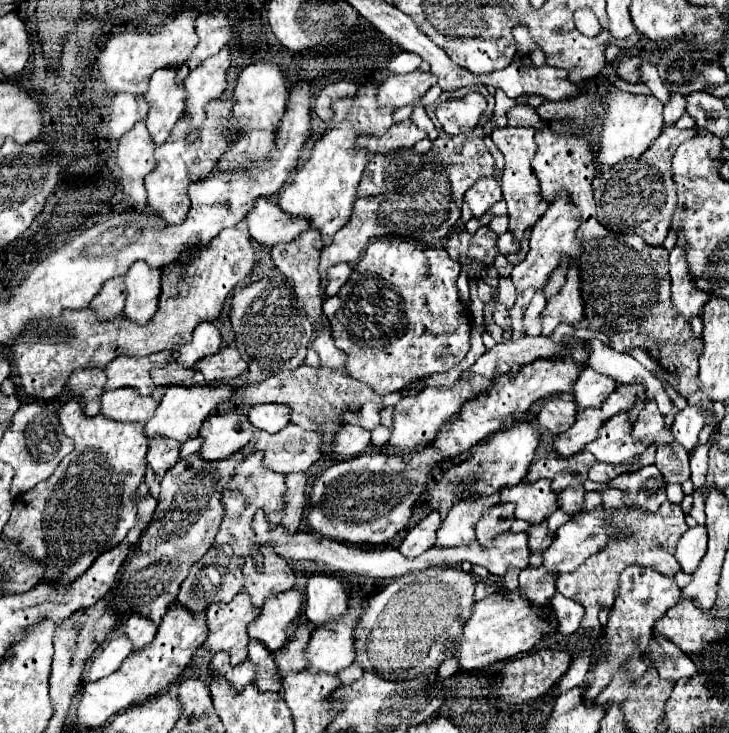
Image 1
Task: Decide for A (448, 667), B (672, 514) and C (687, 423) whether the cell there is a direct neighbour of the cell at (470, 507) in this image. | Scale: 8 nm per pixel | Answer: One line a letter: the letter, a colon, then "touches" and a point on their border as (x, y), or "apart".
A: apart
B: apart
C: apart

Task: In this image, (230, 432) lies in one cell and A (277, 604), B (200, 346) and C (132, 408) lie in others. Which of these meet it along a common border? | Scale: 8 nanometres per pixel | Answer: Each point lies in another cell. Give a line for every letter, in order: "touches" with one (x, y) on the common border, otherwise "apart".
A: apart
B: apart
C: apart

